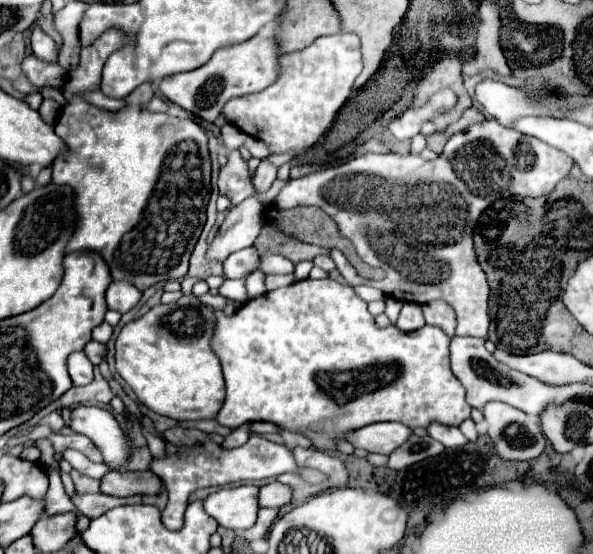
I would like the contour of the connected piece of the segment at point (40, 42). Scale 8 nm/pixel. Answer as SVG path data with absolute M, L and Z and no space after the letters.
M35 25L35 29L33 29L33 35L31 35L31 49L33 49L35 55L41 55L41 59L57 61L53 37L49 37L39 25Z

